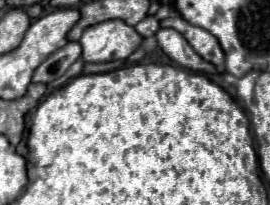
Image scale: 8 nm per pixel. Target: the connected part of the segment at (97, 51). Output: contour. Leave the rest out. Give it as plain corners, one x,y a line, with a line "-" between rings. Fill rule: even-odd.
107,20
97,26
89,26
89,30
81,36
85,62
109,62
131,56
143,42
143,36
123,20

